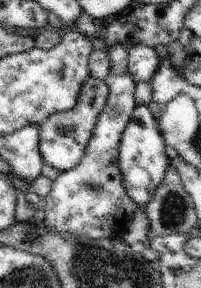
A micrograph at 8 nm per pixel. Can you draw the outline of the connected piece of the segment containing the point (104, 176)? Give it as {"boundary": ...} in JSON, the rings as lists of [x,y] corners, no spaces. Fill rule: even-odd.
{"boundary":[[[117,43],[107,50],[110,67],[104,80],[108,88],[105,109],[97,117],[81,163],[70,171],[61,172],[44,199],[45,227],[53,233],[87,235],[99,243],[103,243],[106,238],[118,241],[129,228],[135,210],[138,209],[137,203],[127,195],[123,187],[123,175],[119,169],[121,139],[138,107],[134,97],[136,84],[127,71],[129,47],[129,43]]]}

